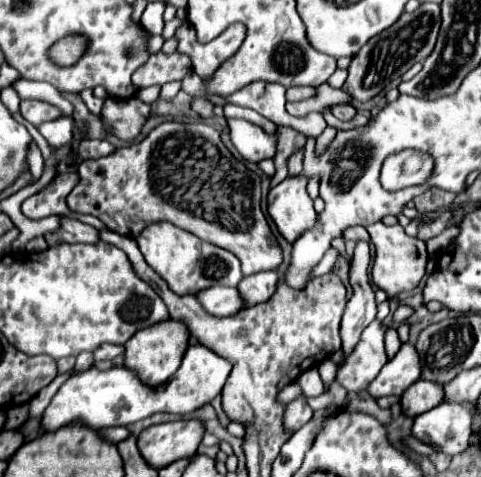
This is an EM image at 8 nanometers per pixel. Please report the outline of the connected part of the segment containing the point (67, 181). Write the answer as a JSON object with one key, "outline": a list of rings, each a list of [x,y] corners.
{"outline":[[[66,172],[66,174],[56,174],[56,178],[38,194],[26,198],[22,202],[22,214],[30,220],[40,220],[46,216],[67,215],[70,218],[80,220],[95,227],[98,230],[108,230],[105,224],[92,215],[80,214],[71,211],[66,204],[68,192],[76,186],[78,174],[76,172]]]}

